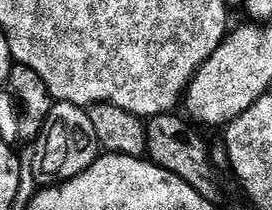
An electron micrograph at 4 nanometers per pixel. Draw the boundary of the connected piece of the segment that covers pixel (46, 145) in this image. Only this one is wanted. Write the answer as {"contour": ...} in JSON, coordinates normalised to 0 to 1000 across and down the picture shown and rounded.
{"contour":[[[206,481],[184,524],[180,562],[154,638],[132,671],[121,829],[136,862],[162,852],[191,871],[232,871],[305,824],[371,738],[364,662],[346,633],[316,519],[301,500]]]}

